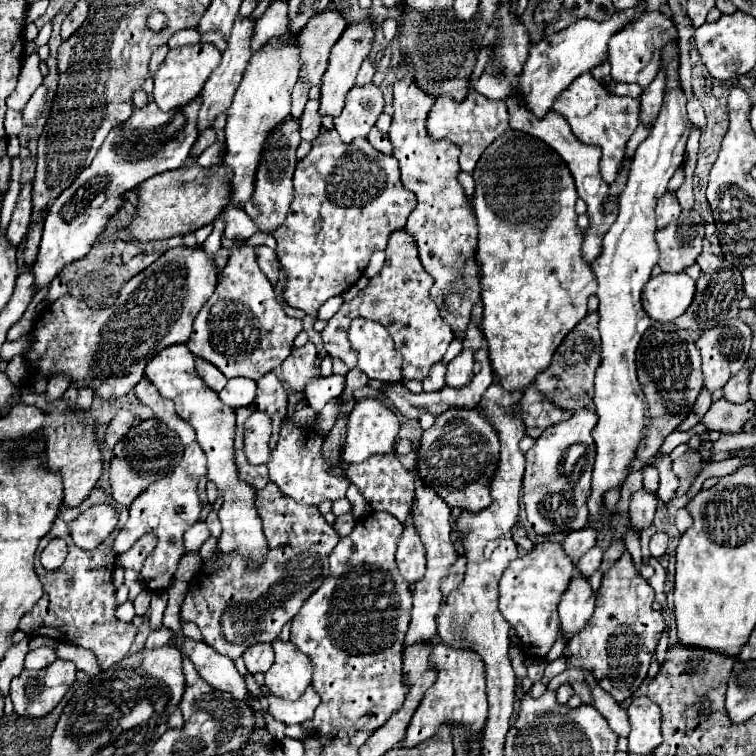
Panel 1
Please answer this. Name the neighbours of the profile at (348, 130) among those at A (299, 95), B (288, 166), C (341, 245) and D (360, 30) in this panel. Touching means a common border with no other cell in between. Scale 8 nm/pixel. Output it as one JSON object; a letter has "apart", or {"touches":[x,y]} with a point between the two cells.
{"A":"apart","B":"apart","C":{"touches":[345,141]},"D":{"touches":[344,102]}}

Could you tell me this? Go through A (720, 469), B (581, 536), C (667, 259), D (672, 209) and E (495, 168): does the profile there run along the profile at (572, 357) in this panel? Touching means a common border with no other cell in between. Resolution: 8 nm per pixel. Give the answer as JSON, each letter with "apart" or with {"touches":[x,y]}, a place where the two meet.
{"A":"apart","B":"apart","C":"apart","D":"apart","E":{"touches":[559,344]}}

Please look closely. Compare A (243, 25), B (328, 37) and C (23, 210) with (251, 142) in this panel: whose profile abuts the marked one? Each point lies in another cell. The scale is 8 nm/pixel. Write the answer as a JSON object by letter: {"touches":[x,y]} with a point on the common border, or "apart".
{"A":{"touches":[240,82]},"B":{"touches":[298,57]},"C":"apart"}

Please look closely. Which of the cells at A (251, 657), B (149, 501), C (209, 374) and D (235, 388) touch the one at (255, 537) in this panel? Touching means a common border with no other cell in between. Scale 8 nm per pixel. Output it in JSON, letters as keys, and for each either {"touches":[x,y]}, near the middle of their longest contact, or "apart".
{"A":"apart","B":{"touches":[204,454]},"C":{"touches":[202,379]},"D":{"touches":[224,403]}}

